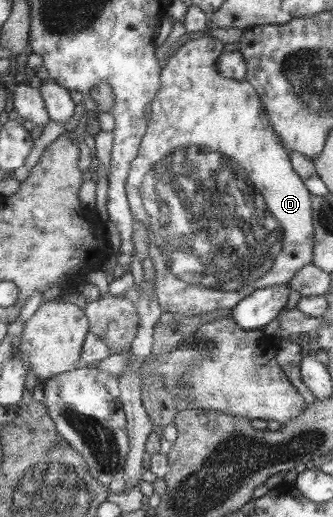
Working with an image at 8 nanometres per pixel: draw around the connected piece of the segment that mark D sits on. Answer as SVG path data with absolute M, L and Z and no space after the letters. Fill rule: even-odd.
M205 35L198 39L186 41L174 52L162 70L161 90L152 100L151 116L148 120L148 129L142 140L139 156L131 167L126 189L130 207L137 220L140 220L153 236L150 245L151 258L156 270L155 286L161 309L173 315L199 316L221 309L233 311L247 296L263 288L273 288L275 285L289 285L291 279L308 264L313 263L315 246L315 225L312 207L314 197L307 188L306 181L294 169L290 152L282 143L282 138L271 122L266 104L254 85L243 79L238 81L231 77L224 77L218 64L225 53L225 42L213 36Z

